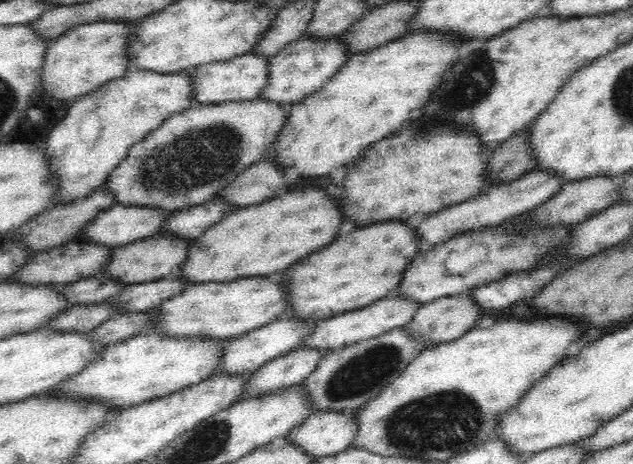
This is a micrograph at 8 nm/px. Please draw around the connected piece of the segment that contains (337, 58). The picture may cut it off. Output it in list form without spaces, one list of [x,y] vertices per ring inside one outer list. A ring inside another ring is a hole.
[[[302,36],[285,45],[273,58],[269,59],[270,71],[268,71],[266,87],[262,89],[258,98],[287,106],[299,103],[334,77],[350,56],[352,55],[348,55],[348,48],[344,46],[340,37],[320,39]]]

